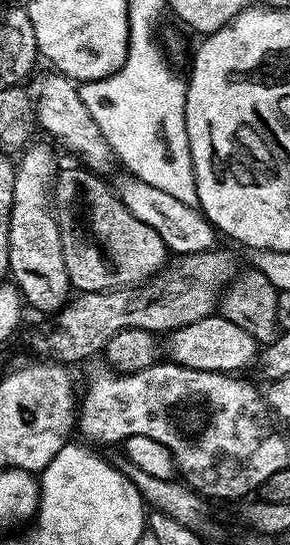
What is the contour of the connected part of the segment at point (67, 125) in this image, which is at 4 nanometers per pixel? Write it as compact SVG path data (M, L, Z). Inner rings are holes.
M48 71L48 76L43 76L39 80L39 96L34 97L37 124L40 129L44 128L55 139L60 140L67 148L79 152L79 156L88 169L96 173L106 173L106 168L113 164L113 153L109 142L101 134L97 122L93 122L93 114L85 110L85 102L81 102L76 81L67 79L66 76L59 75L58 72Z

